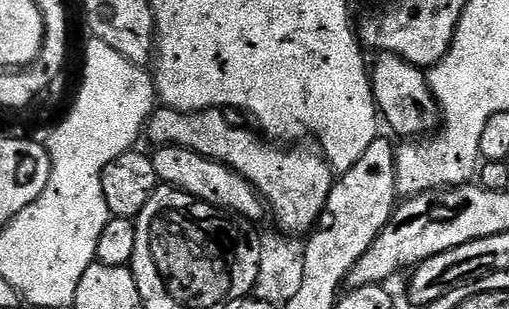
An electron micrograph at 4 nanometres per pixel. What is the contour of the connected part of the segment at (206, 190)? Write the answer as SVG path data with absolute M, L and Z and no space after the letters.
M164 146L153 151L154 167L159 183L163 187L183 190L185 194L190 194L193 198L199 198L202 202L207 202L218 207L219 210L228 210L231 214L236 214L251 220L258 220L262 210L264 214L264 203L258 196L258 191L240 178L235 170L230 170L222 162L213 162L211 158L200 156L191 150L185 150L182 146Z

